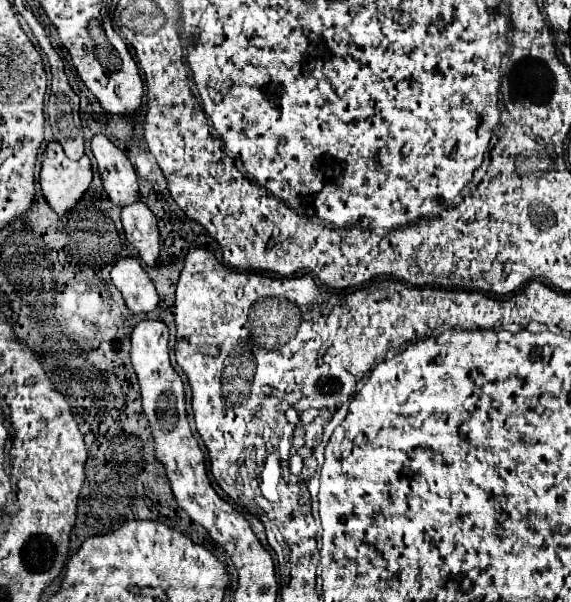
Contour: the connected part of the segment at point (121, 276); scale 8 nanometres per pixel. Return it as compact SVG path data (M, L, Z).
M123 257L111 269L111 281L123 293L133 313L149 313L157 307L157 291L137 257Z

